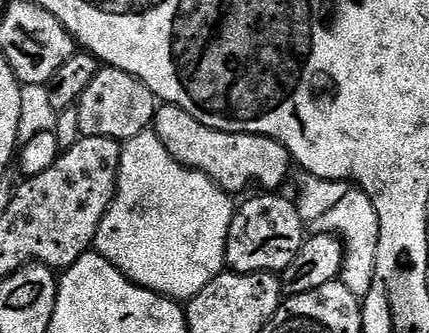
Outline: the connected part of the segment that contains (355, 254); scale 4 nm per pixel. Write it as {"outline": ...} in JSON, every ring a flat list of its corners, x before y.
{"outline":[[351,187,344,199,320,216,316,222,317,232,333,233,342,240,342,275,341,282,352,295,366,298,372,287,372,275,376,275,376,247,380,239,380,219,372,199,357,187]]}

